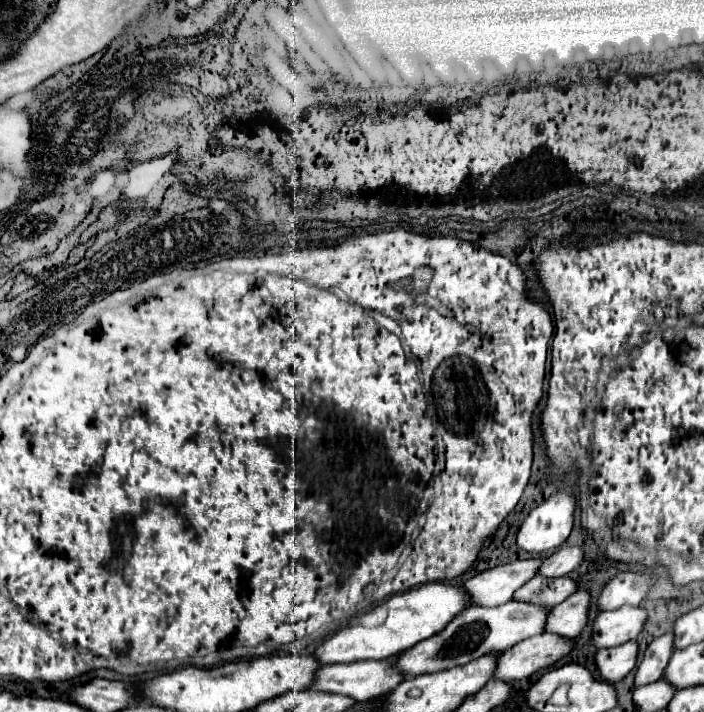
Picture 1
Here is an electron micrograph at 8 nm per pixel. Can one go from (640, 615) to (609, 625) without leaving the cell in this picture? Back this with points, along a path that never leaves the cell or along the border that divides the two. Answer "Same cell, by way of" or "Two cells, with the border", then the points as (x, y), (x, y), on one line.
Same cell, by way of (610, 624)

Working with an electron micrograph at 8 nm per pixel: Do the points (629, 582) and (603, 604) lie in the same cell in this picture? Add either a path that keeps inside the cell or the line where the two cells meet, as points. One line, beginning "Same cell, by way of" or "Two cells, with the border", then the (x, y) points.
Same cell, by way of (616, 594)

